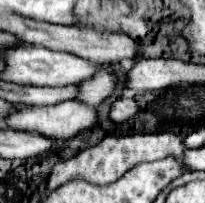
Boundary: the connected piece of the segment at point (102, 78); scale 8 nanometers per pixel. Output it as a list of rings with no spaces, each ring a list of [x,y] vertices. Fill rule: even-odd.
[[[106,68],[106,70],[100,70],[88,82],[82,82],[78,86],[80,86],[80,98],[78,100],[88,102],[90,106],[98,106],[116,92],[118,74],[112,68]]]

